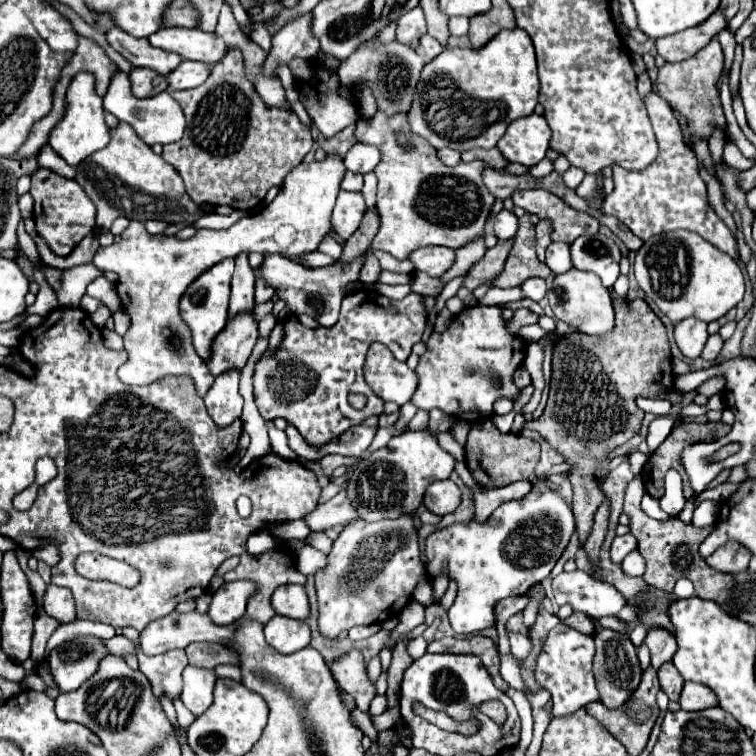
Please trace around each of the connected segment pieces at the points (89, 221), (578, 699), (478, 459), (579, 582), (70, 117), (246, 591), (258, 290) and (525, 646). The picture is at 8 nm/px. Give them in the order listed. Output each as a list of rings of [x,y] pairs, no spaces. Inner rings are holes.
[[[39,169],[31,177],[31,191],[29,193],[35,199],[33,221],[37,225],[37,233],[47,241],[47,245],[51,247],[53,253],[57,253],[59,257],[67,257],[79,245],[79,241],[85,235],[89,235],[95,227],[93,201],[87,197],[83,187],[79,187],[79,183],[59,177],[49,169]],[[45,217],[47,217],[47,221],[45,221]]]
[[[543,641],[541,651],[537,655],[533,677],[541,687],[551,691],[551,695],[553,695],[551,715],[553,717],[557,717],[561,713],[577,711],[579,707],[583,707],[587,703],[601,701],[599,693],[597,693],[597,687],[595,687],[593,671],[591,671],[593,655],[595,655],[595,643],[593,641],[577,641],[577,643]]]
[[[483,419],[471,425],[469,431],[469,441],[465,445],[465,461],[467,467],[471,471],[471,475],[475,477],[475,481],[481,487],[487,489],[495,489],[495,487],[505,487],[513,481],[521,481],[521,479],[529,479],[529,475],[533,473],[537,461],[539,461],[539,443],[531,441],[523,435],[513,435],[513,433],[501,433],[491,419]]]
[[[563,571],[553,579],[553,593],[559,607],[571,605],[573,613],[589,617],[617,615],[625,607],[625,597],[609,583],[589,577],[585,571]]]
[[[79,73],[71,81],[67,89],[67,113],[61,123],[55,125],[55,129],[49,135],[49,145],[53,151],[65,159],[67,165],[77,167],[83,159],[87,159],[91,153],[103,149],[109,143],[109,125],[103,117],[103,99],[95,93],[95,79],[91,73]]]
[[[249,579],[223,583],[215,593],[209,607],[209,615],[219,625],[235,623],[245,615],[245,605],[251,595],[257,593],[257,585]]]
[[[259,275],[257,283],[255,283],[255,303],[265,303],[275,295],[275,289]]]
[[[509,633],[509,645],[511,653],[519,659],[525,659],[531,653],[531,639],[523,633]]]

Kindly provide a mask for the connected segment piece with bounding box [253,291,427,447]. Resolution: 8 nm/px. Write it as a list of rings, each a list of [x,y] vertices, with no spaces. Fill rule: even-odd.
[[[355,291],[343,297],[343,311],[341,317],[337,321],[335,327],[327,329],[327,327],[317,327],[317,329],[307,329],[299,323],[299,319],[295,315],[291,315],[283,325],[285,325],[285,335],[283,341],[277,349],[267,349],[265,353],[261,353],[259,361],[255,363],[255,373],[253,373],[253,397],[255,397],[255,405],[261,413],[261,417],[265,421],[283,417],[289,425],[293,425],[303,439],[313,445],[313,447],[321,447],[325,443],[329,443],[331,439],[335,439],[339,433],[345,433],[349,427],[353,425],[361,425],[363,419],[371,417],[371,415],[381,415],[383,413],[383,399],[379,399],[375,395],[375,391],[371,391],[371,387],[365,383],[363,377],[363,363],[365,363],[365,355],[371,343],[379,341],[385,343],[389,347],[389,351],[399,359],[399,361],[407,361],[407,357],[411,355],[411,347],[421,341],[423,329],[427,323],[427,313],[425,313],[425,305],[423,305],[423,297],[417,293],[407,295],[403,301],[391,301],[379,293],[367,293],[367,291]],[[349,393],[363,393],[367,397],[367,405],[365,409],[357,411],[349,405],[347,397]]]

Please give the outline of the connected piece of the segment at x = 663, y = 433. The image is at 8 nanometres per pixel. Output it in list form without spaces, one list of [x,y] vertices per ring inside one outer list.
[[[672,415],[658,416],[649,425],[647,444],[654,451],[668,437],[676,424],[676,417]]]

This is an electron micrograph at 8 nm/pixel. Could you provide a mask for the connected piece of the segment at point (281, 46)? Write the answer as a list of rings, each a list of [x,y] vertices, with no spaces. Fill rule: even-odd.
[[[311,11],[299,15],[285,23],[273,35],[273,51],[265,61],[265,71],[275,73],[277,65],[289,63],[295,55],[315,57],[319,51],[319,41],[311,35]]]

